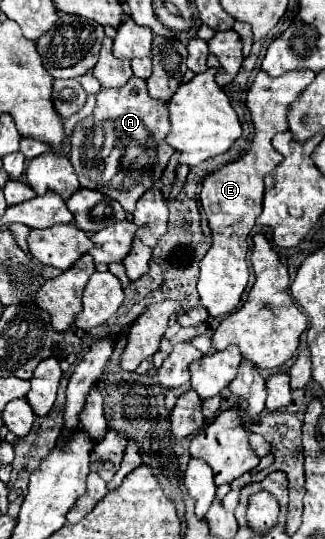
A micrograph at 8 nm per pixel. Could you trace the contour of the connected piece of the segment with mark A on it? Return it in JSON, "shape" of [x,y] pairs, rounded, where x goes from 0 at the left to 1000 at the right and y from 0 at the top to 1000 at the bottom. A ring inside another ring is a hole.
{"shape":[[[403,141],[397,152],[372,163],[305,167],[286,212],[231,230],[212,297],[255,349],[305,353],[311,360],[354,367],[385,386],[385,393],[409,393],[415,375],[495,330],[526,286],[538,282],[508,263],[514,245],[514,197],[502,189],[477,189],[477,182],[452,174],[446,148]],[[354,271],[385,275],[385,293],[378,304],[335,308],[323,304],[323,289],[335,289]],[[329,312],[342,319],[342,330],[323,327]]]}

